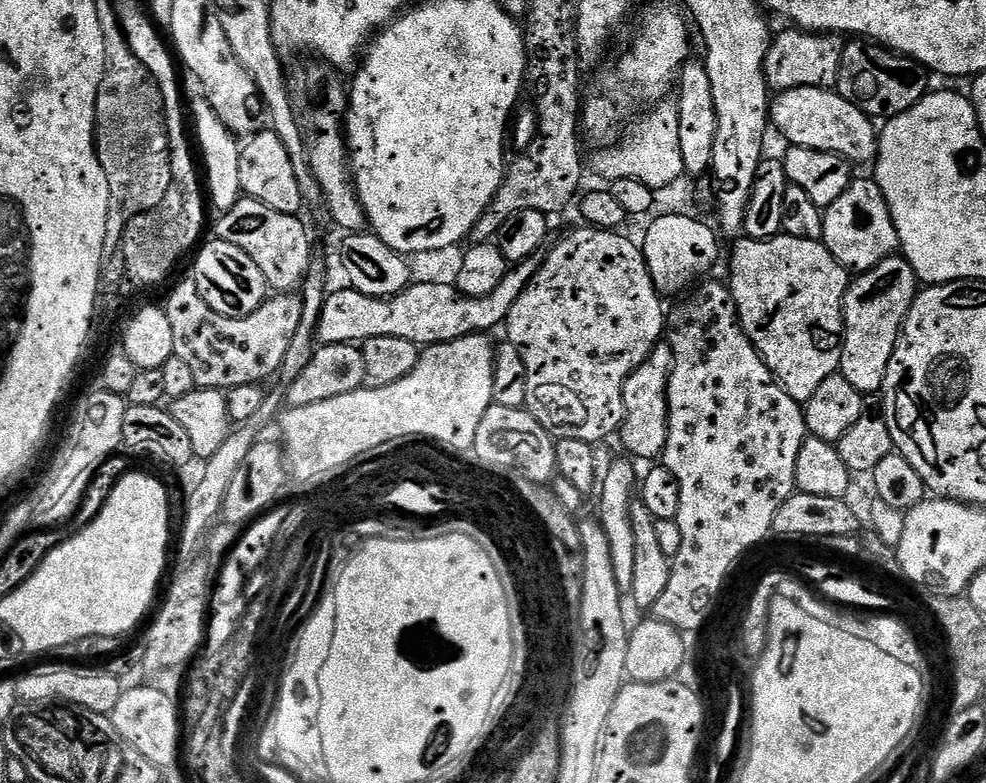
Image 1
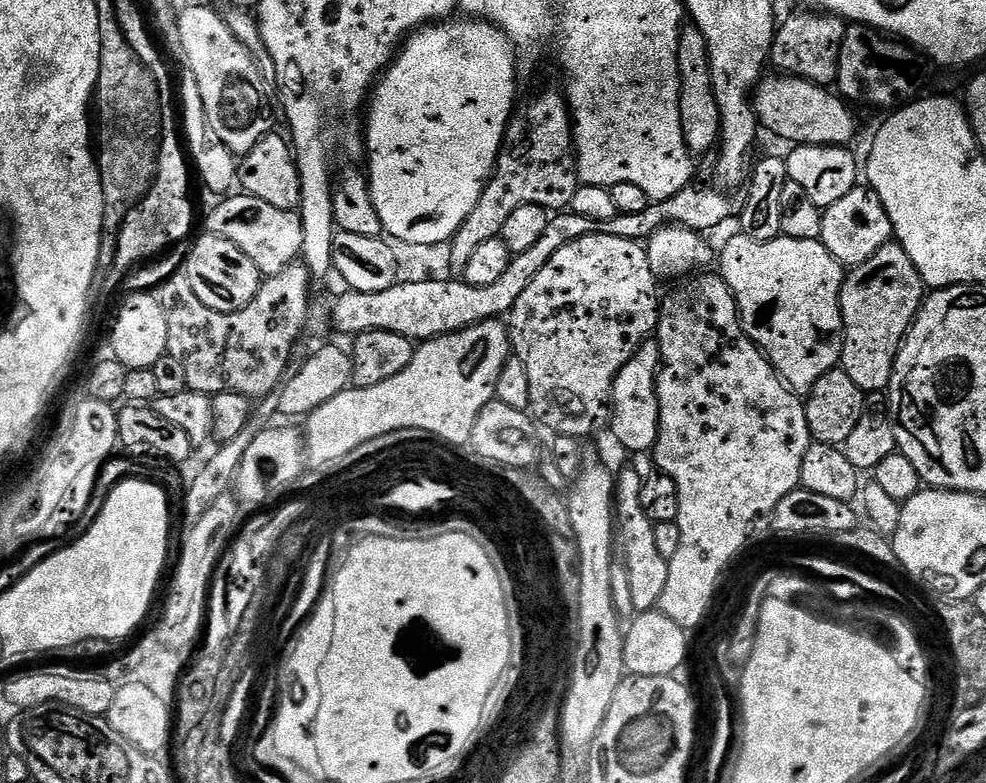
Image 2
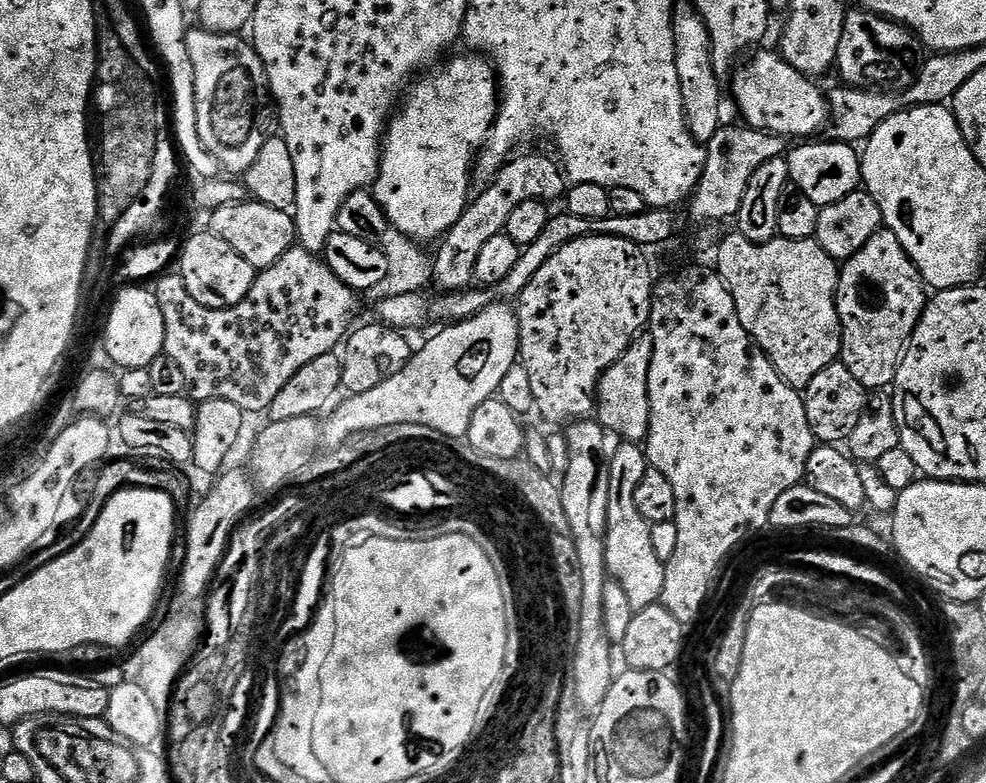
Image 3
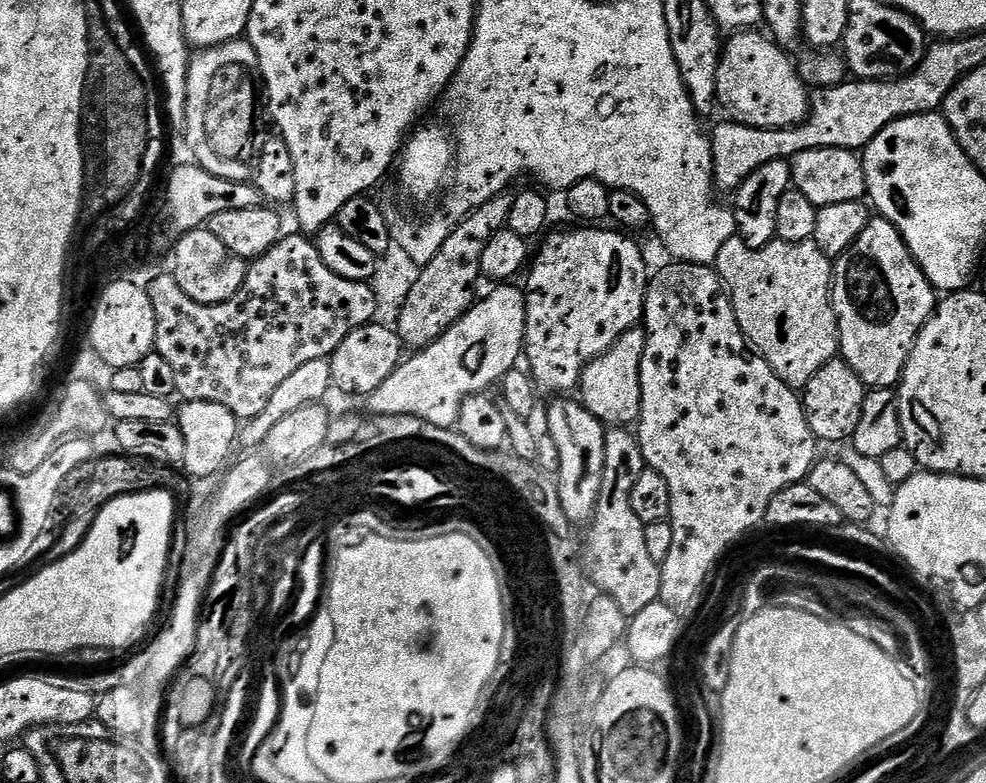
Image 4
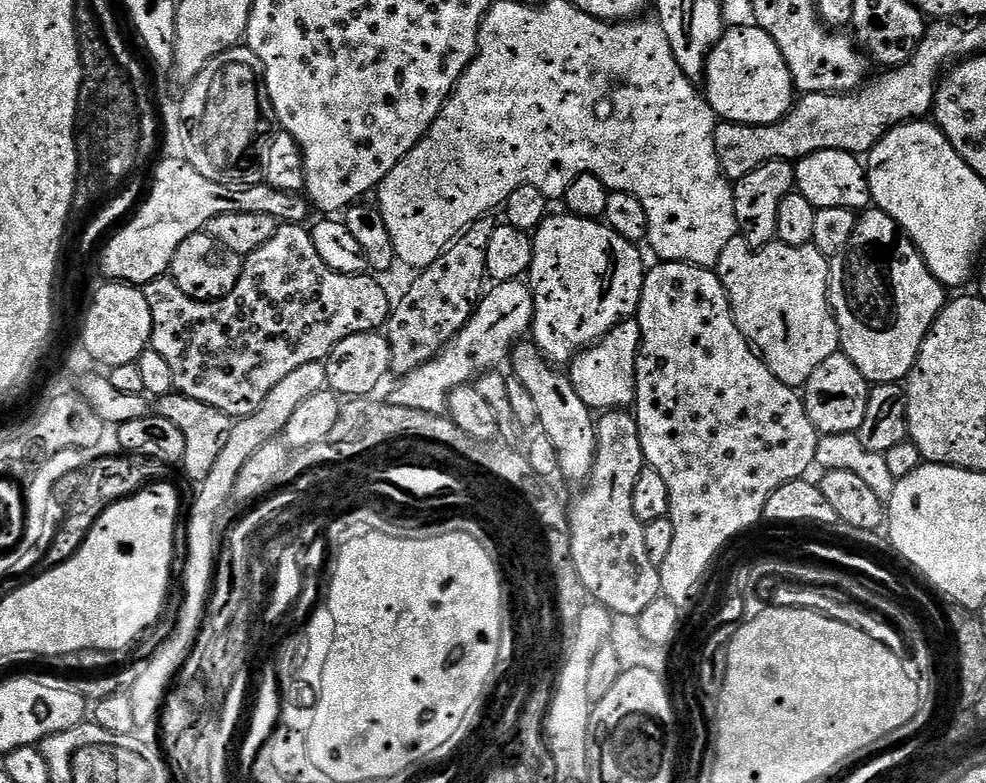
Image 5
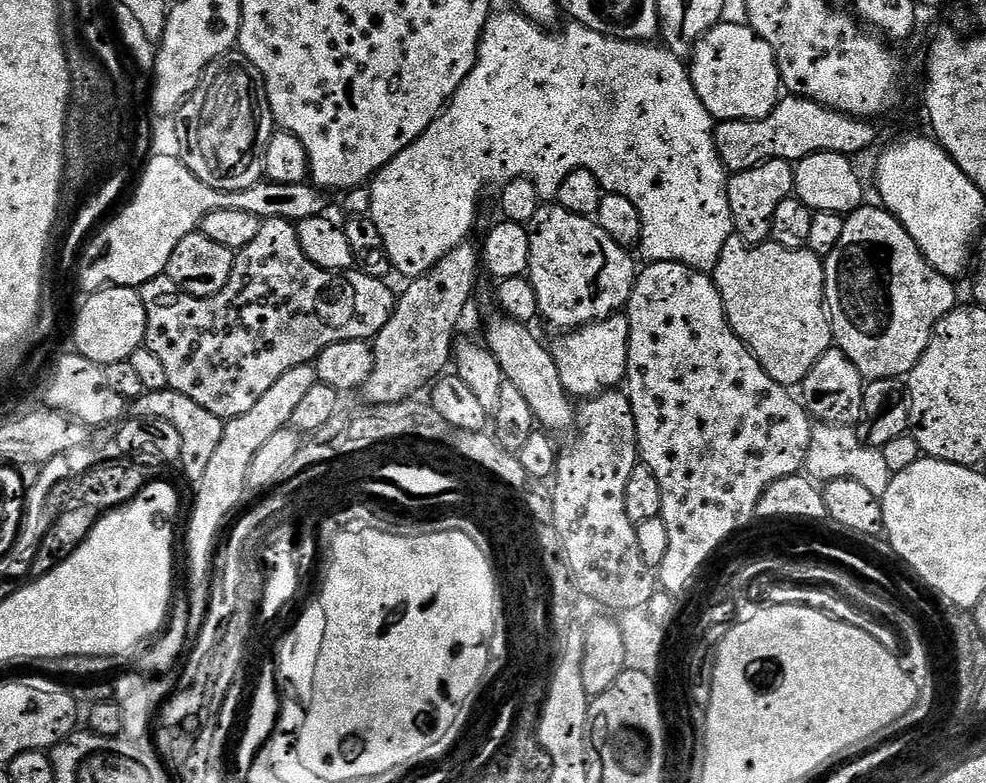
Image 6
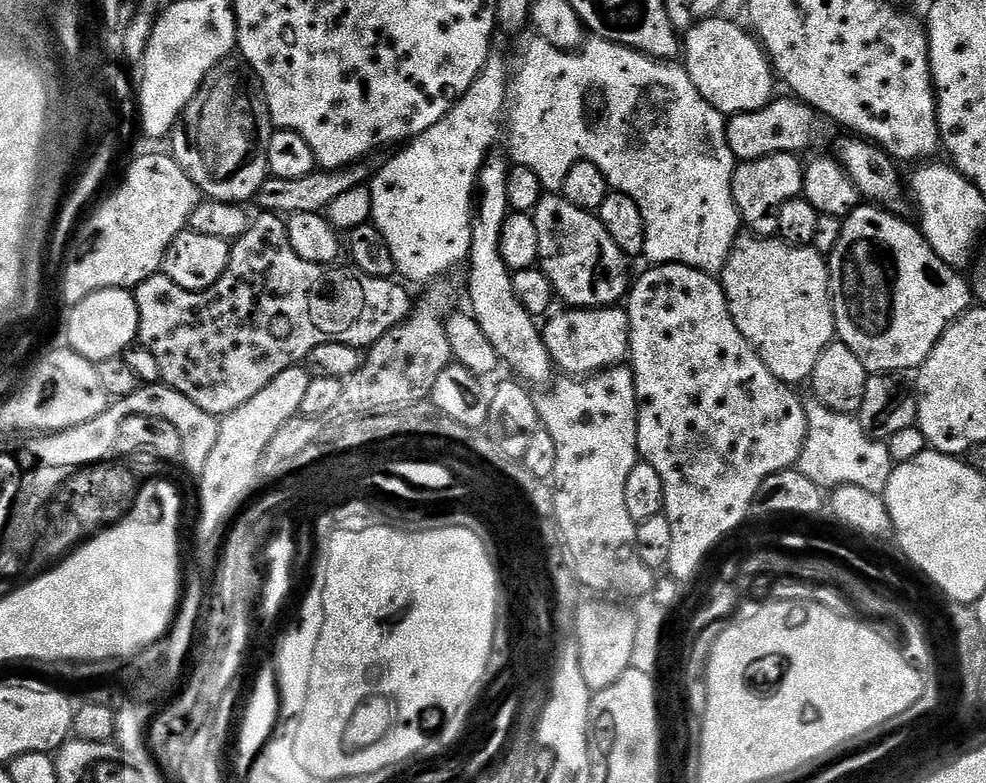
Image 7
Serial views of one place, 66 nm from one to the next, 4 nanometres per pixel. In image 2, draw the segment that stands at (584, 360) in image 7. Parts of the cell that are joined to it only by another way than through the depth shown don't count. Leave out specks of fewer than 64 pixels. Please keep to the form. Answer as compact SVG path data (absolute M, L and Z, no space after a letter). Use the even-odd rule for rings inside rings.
M655 339L644 341L642 347L635 352L618 370L612 387L612 406L610 409L610 429L612 436L628 452L651 453L656 446L660 429L660 411L658 410L658 394L656 393L656 376L660 373L660 348Z

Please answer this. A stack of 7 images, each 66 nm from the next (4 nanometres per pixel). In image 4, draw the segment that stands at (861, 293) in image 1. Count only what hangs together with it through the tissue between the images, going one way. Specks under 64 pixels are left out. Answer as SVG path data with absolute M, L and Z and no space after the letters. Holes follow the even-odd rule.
M879 214L873 215L866 230L862 230L862 234L854 238L852 245L841 256L835 257L832 273L832 309L836 311L840 331L839 355L869 389L895 389L899 385L914 342L922 326L932 317L937 303L936 289L910 254L902 234Z

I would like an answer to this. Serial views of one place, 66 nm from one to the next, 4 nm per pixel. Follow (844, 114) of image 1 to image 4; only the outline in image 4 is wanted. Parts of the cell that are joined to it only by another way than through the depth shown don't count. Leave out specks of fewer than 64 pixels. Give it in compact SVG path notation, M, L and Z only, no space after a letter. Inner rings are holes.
M745 30L729 35L723 45L718 66L719 107L729 112L731 119L738 124L754 126L755 128L793 128L808 116L809 89L800 76L800 69L787 56L785 49L769 38L763 31Z

